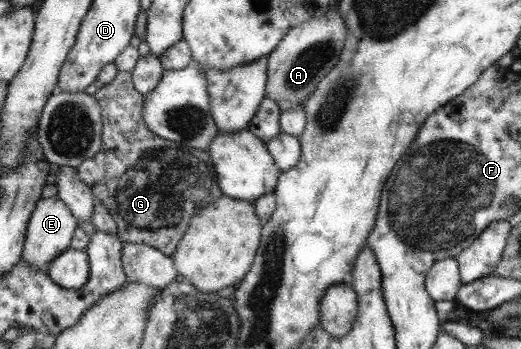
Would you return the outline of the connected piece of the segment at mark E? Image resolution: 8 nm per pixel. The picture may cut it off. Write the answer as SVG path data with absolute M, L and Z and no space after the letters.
M58 196L51 198L40 198L31 213L30 223L27 225L26 243L23 249L23 261L27 265L48 271L49 265L55 261L62 252L71 248L71 241L74 239L76 217L71 208Z

